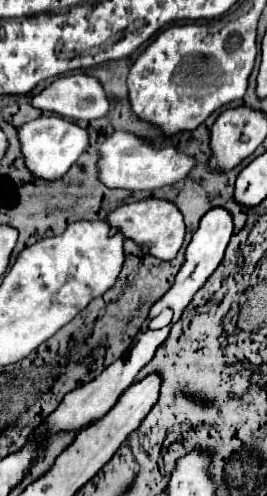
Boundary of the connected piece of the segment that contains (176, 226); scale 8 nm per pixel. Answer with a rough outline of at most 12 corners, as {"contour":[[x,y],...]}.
{"contour":[[142,199],[106,215],[112,233],[172,261],[186,225],[174,203]]}

